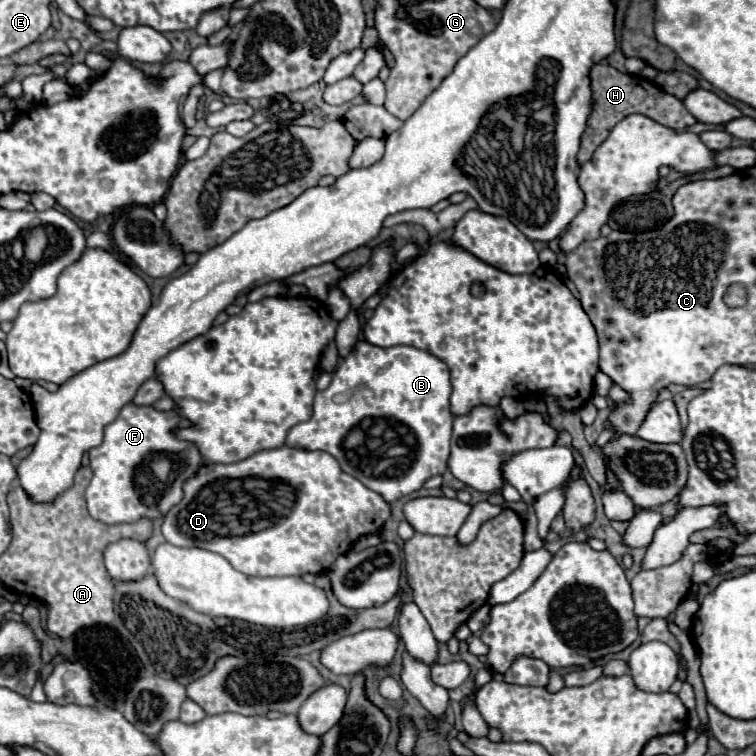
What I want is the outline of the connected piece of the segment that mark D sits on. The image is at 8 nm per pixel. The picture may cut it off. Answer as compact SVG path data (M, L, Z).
M280 446L280 448L270 448L264 452L256 452L256 456L248 456L248 460L238 460L236 464L208 464L204 462L196 476L188 478L184 484L184 496L180 500L180 504L172 506L162 520L162 534L166 538L166 542L174 544L174 546L196 546L196 548L206 548L210 552L222 554L238 572L244 572L248 576L302 576L306 572L310 574L322 574L326 572L332 562L350 550L350 546L364 534L382 534L384 532L384 524L390 518L390 504L376 492L372 492L370 488L366 488L360 480L356 480L354 476L348 476L346 472L340 470L340 466L336 464L334 456L328 456L328 452L312 452L312 450L302 450L302 448L290 448L290 446Z

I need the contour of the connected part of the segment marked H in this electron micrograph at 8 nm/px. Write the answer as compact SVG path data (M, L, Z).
M600 62L600 64L594 64L592 66L592 72L590 72L590 86L592 86L592 112L588 116L588 124L586 124L586 130L580 138L580 152L576 154L576 160L578 164L584 164L592 158L594 150L606 140L608 132L620 122L624 120L626 116L630 114L642 114L642 116L648 116L656 122L660 122L662 126L668 126L672 130L684 130L684 128L690 128L696 118L684 108L684 104L674 98L674 96L668 96L668 92L664 92L660 86L656 86L654 82L646 80L646 78L638 78L638 76L632 76L632 74L624 74L624 72L618 72L616 68L612 68L610 64L606 62Z

